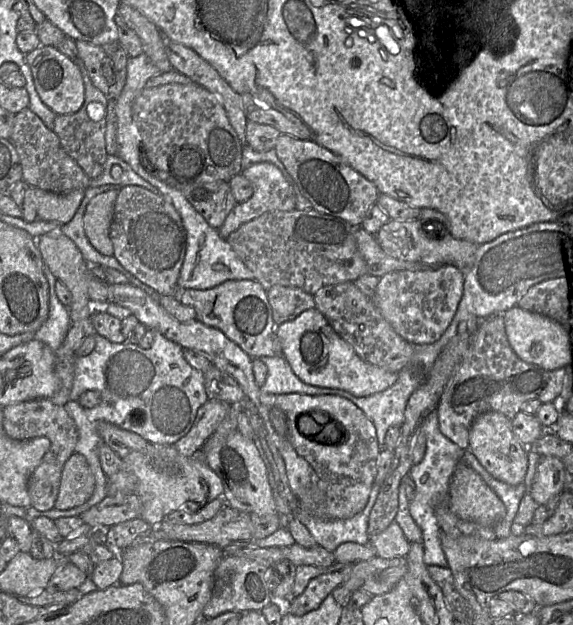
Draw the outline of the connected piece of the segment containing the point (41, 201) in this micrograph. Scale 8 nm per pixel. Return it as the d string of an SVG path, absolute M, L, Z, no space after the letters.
M35 188L38 219L54 221L64 225L72 220L78 210L86 189L78 189L66 194L57 194Z

